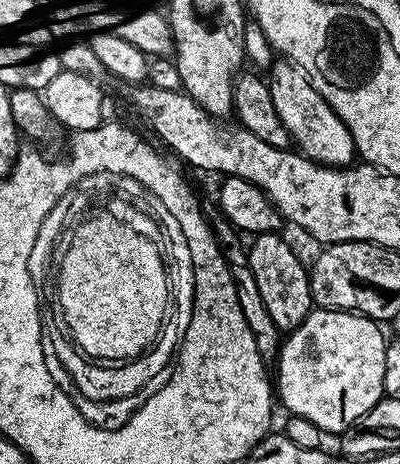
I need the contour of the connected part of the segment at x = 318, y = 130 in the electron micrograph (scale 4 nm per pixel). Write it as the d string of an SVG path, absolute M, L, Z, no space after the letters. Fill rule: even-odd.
M277 59L267 70L267 80L271 91L271 103L275 103L275 111L279 111L279 119L283 119L283 127L289 132L290 142L304 155L319 165L330 167L349 167L354 164L355 150L353 136L335 115L335 111L315 91L309 82L309 76L297 68L288 59Z

